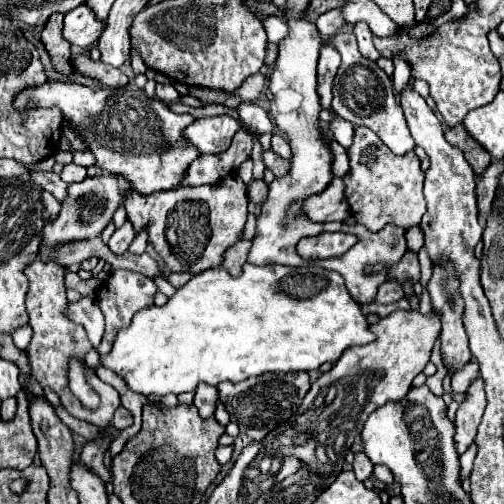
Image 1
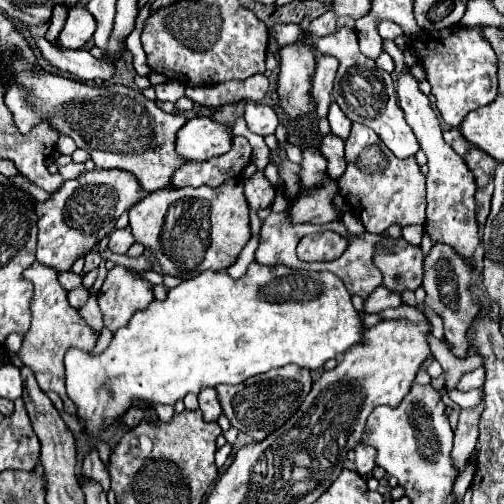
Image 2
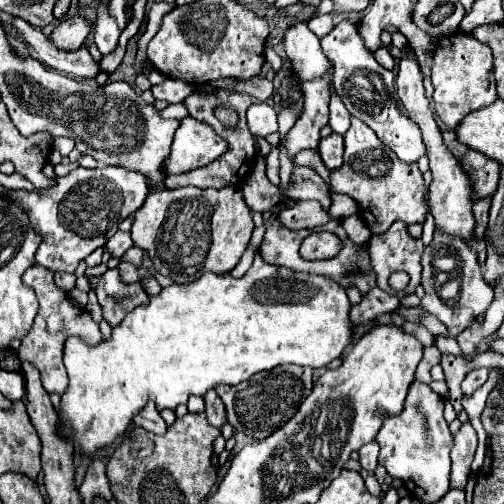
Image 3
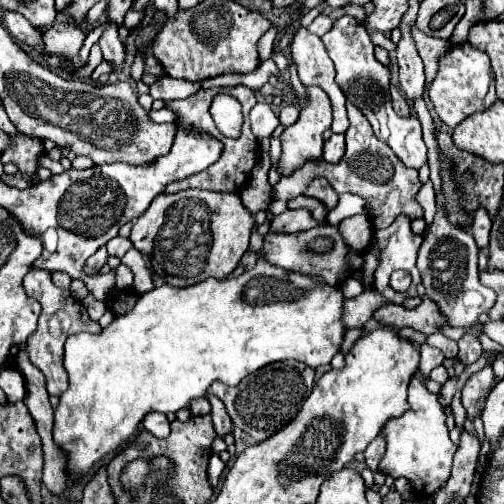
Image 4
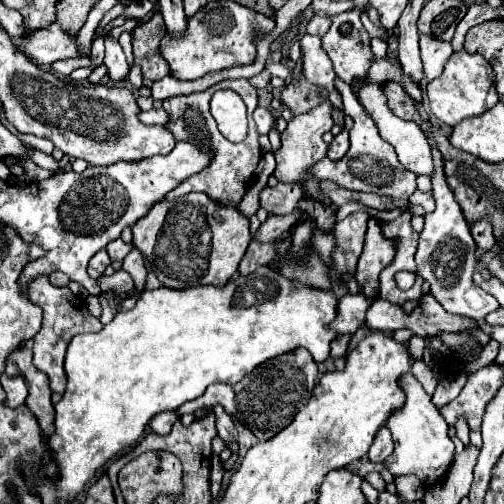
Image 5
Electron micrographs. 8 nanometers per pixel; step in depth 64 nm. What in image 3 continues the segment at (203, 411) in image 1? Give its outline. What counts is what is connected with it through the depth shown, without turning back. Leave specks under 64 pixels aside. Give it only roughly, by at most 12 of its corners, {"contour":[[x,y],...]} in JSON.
{"contour":[[214,390],[206,396],[206,416],[216,428],[228,424],[226,408]]}

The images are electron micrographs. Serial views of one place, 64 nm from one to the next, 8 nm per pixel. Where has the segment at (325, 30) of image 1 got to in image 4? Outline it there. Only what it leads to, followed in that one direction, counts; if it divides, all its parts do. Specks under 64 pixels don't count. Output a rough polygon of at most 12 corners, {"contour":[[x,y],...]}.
{"contour":[[326,14],[314,18],[308,26],[312,34],[324,36],[332,26]]}

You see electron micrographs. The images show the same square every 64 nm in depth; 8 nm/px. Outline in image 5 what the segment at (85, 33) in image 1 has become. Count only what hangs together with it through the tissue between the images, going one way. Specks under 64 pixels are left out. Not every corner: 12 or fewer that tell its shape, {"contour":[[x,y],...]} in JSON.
{"contour":[[56,22],[28,32],[18,48],[38,66],[78,56]]}

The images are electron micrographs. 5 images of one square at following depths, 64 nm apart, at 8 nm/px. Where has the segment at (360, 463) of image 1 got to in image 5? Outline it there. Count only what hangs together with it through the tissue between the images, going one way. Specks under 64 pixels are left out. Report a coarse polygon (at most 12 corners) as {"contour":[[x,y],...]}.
{"contour":[[382,426],[370,446],[370,462],[384,462],[394,450],[392,432]]}

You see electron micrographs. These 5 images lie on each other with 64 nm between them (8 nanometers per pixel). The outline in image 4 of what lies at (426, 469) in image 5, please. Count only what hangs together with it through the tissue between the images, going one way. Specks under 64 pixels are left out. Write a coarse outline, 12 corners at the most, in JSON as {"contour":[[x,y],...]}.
{"contour":[[410,380],[409,409],[384,424],[380,470],[430,496],[456,446],[438,396]]}

